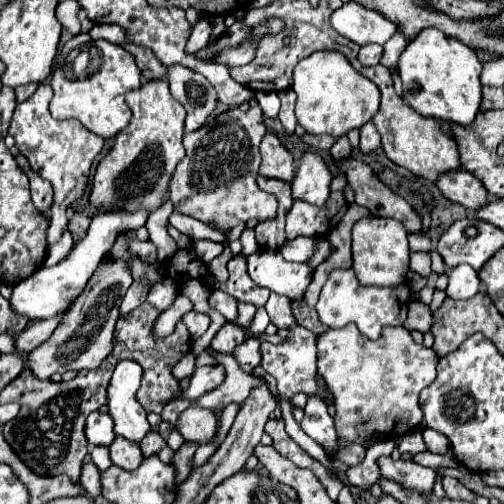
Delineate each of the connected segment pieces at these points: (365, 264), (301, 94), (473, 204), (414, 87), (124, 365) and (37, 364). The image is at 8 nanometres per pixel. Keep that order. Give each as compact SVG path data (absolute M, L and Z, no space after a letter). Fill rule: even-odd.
M361 218L352 228L353 272L361 286L403 286L409 270L407 232L401 222L391 218Z
M321 50L303 58L293 72L297 94L295 116L309 134L331 134L335 138L367 124L379 110L379 88L361 76L337 50Z
M457 168L453 172L443 172L437 178L437 186L449 200L463 204L469 210L477 210L487 202L485 186L465 168Z
M421 30L399 56L403 100L421 116L467 126L475 120L481 102L481 62L473 48L445 36L441 30Z
M121 360L115 366L113 378L107 386L107 408L115 422L115 434L127 440L141 442L141 438L151 430L147 422L147 412L137 402L137 390L141 384L141 366L133 360Z
M105 256L105 260L101 260L101 264L97 266L97 272L91 276L83 294L65 312L63 322L55 328L51 338L39 344L29 354L27 368L31 368L33 374L41 380L51 378L51 374L55 372L61 374L65 370L79 372L79 370L97 368L97 364L101 364L113 350L111 340L113 340L115 322L119 318L119 304L131 284L133 284L131 262Z

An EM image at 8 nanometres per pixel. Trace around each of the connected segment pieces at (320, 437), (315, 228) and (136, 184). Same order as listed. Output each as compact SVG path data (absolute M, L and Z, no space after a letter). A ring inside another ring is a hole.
M309 396L307 406L305 406L305 416L301 420L301 428L307 436L311 436L315 442L319 442L327 454L333 454L339 448L333 418L331 418L323 398Z
M333 192L325 206L307 206L307 202L295 200L287 214L285 234L289 240L297 236L325 236L343 218L343 208L347 210L343 192Z
M167 80L143 82L141 90L125 96L125 102L133 118L129 126L115 136L113 148L99 162L89 192L89 204L107 208L109 212L135 212L137 208L149 208L153 212L167 200L167 184L177 164L185 158L181 144L185 108L171 96Z

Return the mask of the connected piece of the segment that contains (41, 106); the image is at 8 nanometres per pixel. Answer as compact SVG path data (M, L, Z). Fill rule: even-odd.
M41 82L33 96L29 96L25 102L17 104L11 126L9 126L9 134L15 138L15 146L29 160L33 172L37 172L41 178L45 178L53 184L55 194L53 194L53 204L51 204L49 230L47 230L49 246L61 240L61 236L67 228L65 210L73 200L79 200L83 196L85 186L89 182L91 164L105 144L105 140L101 136L89 132L77 120L51 118L51 114L49 114L51 96L53 96L51 86L47 82Z

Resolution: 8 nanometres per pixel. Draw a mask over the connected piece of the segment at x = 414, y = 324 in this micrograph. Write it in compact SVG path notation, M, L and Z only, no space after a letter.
M411 300L409 302L409 314L407 314L407 320L405 320L405 328L427 332L431 328L431 310L429 310L429 306L419 302L419 300Z

